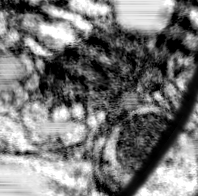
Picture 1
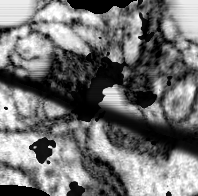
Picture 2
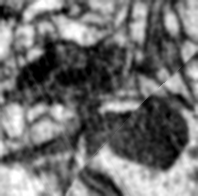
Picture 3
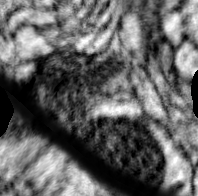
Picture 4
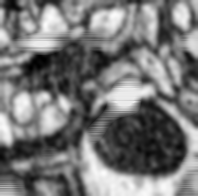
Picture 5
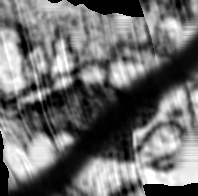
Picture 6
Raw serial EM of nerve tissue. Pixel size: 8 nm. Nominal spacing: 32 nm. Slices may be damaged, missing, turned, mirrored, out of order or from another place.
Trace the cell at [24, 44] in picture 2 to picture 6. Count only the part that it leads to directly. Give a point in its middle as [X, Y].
[36, 58]

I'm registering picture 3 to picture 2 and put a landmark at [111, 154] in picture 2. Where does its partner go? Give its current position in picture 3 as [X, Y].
[112, 160]

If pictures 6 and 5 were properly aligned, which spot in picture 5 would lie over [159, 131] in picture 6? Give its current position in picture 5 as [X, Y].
[192, 173]

